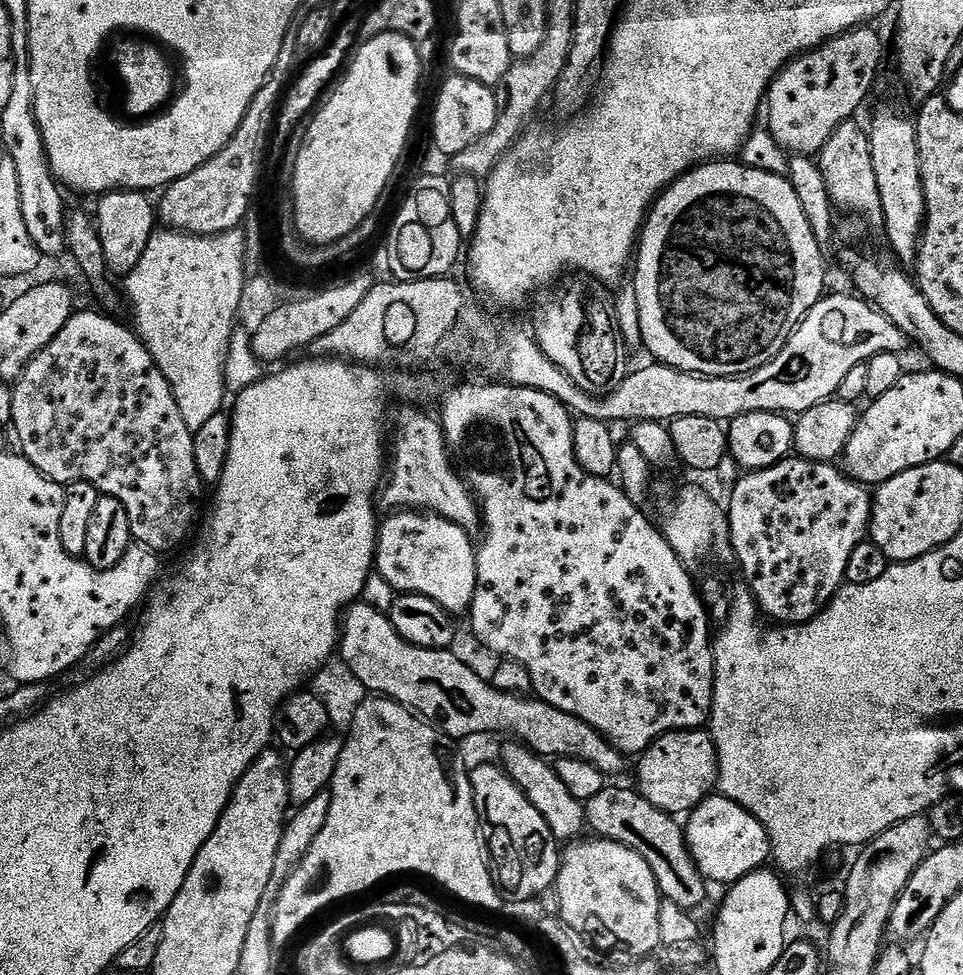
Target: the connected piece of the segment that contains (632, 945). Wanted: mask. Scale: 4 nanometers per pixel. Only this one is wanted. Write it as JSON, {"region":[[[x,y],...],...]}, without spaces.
{"region":[[[603,838],[577,839],[563,849],[560,869],[556,875],[554,891],[560,904],[559,919],[571,928],[577,937],[592,940],[596,948],[625,948],[632,958],[648,958],[655,948],[661,947],[658,934],[658,910],[662,903],[660,887],[656,885],[654,870],[646,866],[642,858],[625,844]]]}

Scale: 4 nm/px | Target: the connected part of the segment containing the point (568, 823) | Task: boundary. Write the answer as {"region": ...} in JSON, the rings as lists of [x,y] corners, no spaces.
{"region":[[[508,742],[508,745],[500,752],[499,763],[502,765],[508,777],[518,785],[526,794],[526,798],[530,798],[530,802],[538,810],[538,814],[542,814],[542,818],[546,818],[546,822],[550,826],[552,835],[560,842],[572,842],[581,835],[580,831],[586,828],[586,808],[581,801],[574,798],[574,794],[570,794],[570,790],[566,790],[566,786],[562,786],[562,778],[558,778],[555,767],[545,757],[536,755],[525,744],[519,742]]]}

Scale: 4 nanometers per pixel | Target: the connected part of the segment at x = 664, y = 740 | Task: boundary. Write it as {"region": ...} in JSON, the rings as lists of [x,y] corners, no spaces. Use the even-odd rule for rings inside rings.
{"region":[[[704,730],[668,732],[659,736],[645,752],[639,753],[636,764],[636,784],[639,794],[658,806],[658,810],[673,814],[687,814],[717,787],[716,750],[712,738]]]}

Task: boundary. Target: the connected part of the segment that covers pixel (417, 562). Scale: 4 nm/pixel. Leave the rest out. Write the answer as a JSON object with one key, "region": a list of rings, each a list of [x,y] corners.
{"region":[[[396,510],[391,513],[388,521],[379,525],[376,533],[375,571],[395,591],[400,594],[413,592],[419,596],[438,602],[447,612],[467,613],[472,607],[474,590],[476,589],[476,550],[473,537],[462,526],[437,516],[427,510]]]}

